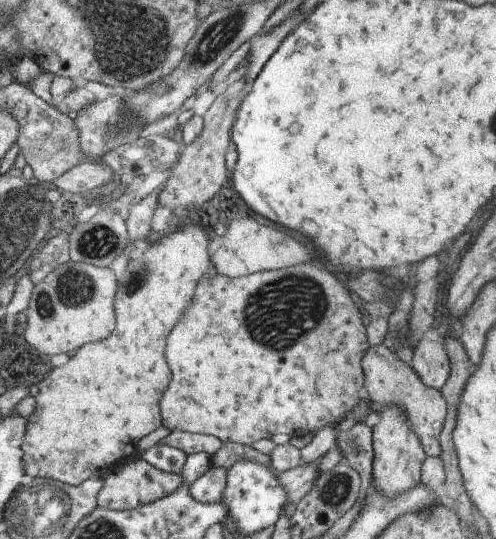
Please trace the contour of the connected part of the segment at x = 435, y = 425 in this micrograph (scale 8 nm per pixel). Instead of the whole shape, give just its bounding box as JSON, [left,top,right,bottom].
[361,344,447,457]

